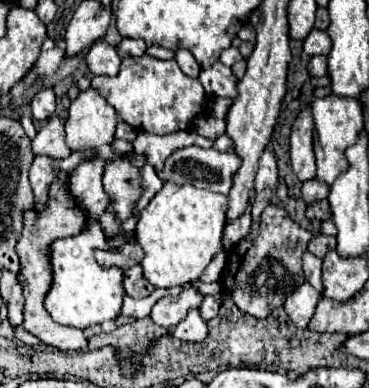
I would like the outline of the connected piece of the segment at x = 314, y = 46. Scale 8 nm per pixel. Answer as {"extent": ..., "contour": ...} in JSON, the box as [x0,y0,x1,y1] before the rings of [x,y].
{"extent":[304,29,330,57],"contour":[[[312,29],[310,35],[304,39],[304,53],[314,57],[314,55],[326,55],[330,51],[330,37],[326,31]]]}

